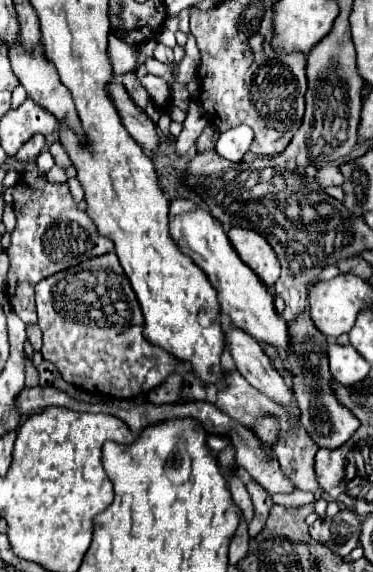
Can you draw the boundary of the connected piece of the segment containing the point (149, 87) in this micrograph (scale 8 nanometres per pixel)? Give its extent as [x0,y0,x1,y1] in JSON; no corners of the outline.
[141,74,171,110]

